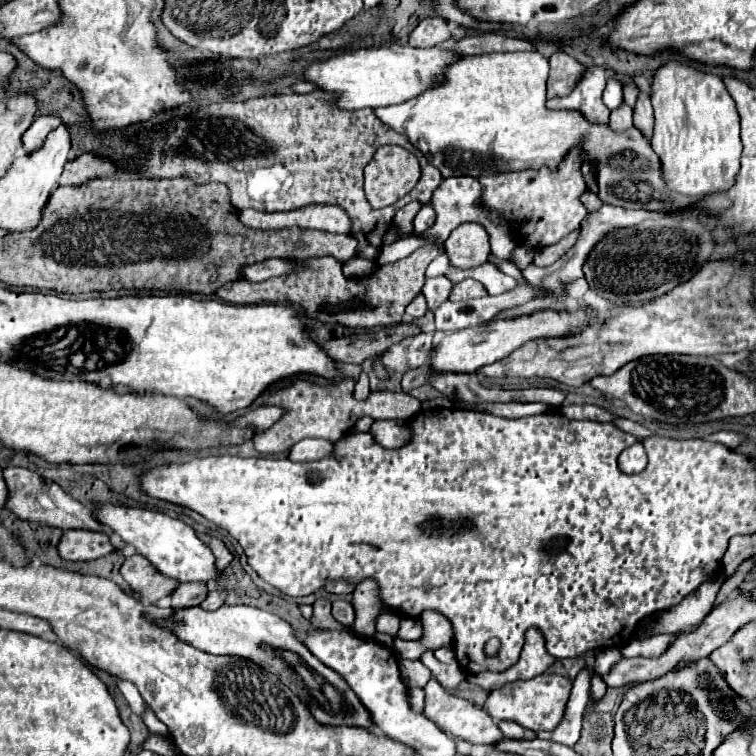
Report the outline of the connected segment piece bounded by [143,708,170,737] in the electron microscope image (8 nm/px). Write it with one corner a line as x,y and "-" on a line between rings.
148,708
146,713
144,714
143,721
150,732
165,735
165,737
170,736
167,726
157,719
154,712
150,708

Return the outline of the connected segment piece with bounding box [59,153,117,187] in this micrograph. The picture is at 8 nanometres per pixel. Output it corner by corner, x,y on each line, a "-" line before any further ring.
81,155
75,161
65,163
63,175
59,185
83,185
89,179
95,177
107,177
107,175
115,175
117,167
113,163
109,163
107,159
101,157
93,157
93,155

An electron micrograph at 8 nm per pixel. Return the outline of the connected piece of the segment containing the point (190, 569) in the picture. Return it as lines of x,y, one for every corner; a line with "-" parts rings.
93,503
93,515
105,529
117,533
123,543
133,545
139,555
145,555
161,573
181,583
189,583
189,581
211,583
213,579
219,577
211,549
205,543
201,543
195,531
181,519
173,519
153,509
125,507
113,503

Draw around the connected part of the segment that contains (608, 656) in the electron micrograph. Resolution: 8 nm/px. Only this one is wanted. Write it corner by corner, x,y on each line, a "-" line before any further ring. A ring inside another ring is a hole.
601,649
595,657
595,673
607,673
617,661
621,661
621,653
617,649

